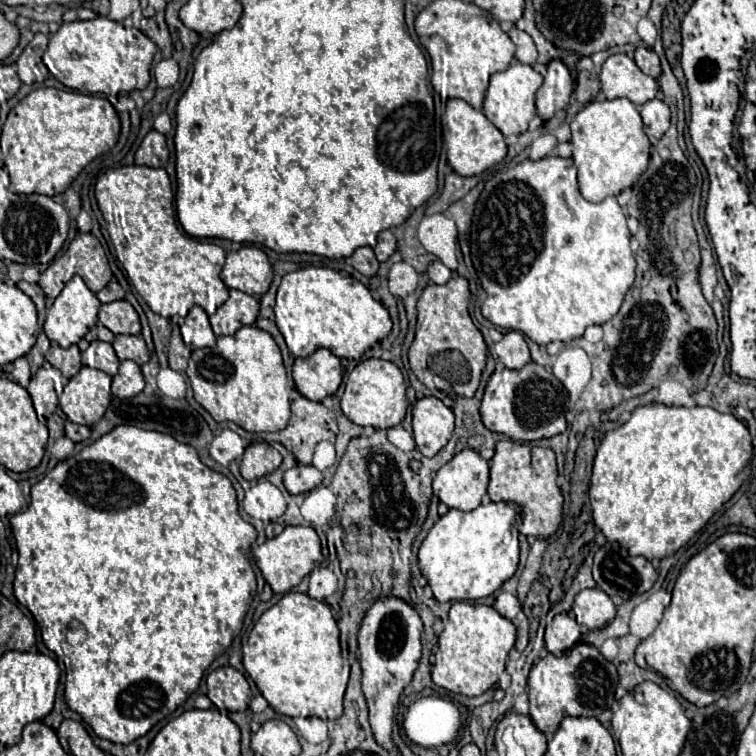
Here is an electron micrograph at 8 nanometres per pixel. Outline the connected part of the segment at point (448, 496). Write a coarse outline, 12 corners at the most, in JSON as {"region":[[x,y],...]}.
{"region":[[464,449],[442,465],[434,495],[472,511],[488,487],[488,461]]}

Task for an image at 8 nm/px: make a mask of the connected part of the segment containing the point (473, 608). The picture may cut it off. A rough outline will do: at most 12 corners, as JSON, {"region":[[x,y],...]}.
{"region":[[456,601],[432,681],[476,697],[516,641],[494,607]]}

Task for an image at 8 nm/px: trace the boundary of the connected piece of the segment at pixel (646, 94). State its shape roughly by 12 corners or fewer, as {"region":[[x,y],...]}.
{"region":[[628,55],[608,57],[600,71],[606,99],[636,107],[658,93]]}

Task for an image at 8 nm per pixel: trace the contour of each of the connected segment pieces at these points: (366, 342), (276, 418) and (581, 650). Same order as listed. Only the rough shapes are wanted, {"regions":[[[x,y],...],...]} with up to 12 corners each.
{"regions":[[[282,277],[276,325],[294,357],[360,357],[392,329],[352,277]],[[256,325],[194,349],[194,399],[250,433],[290,419],[286,369]],[[596,647],[530,671],[530,719],[550,739],[566,715],[614,705],[616,667]]]}

